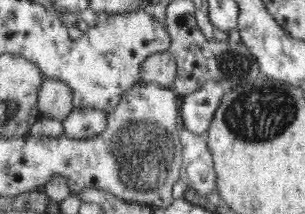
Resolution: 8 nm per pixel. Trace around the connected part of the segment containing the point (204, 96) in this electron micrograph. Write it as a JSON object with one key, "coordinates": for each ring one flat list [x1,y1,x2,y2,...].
{"coordinates":[[210,80,203,83,199,91,182,97,181,119,185,128,193,134,206,137,225,90,224,85]]}

